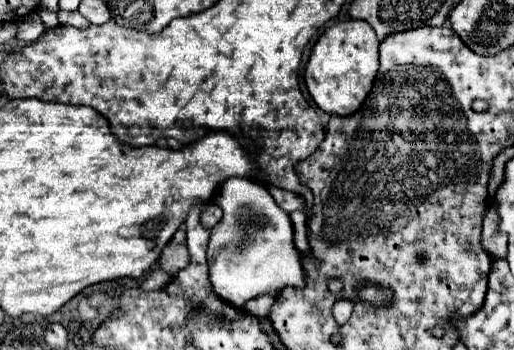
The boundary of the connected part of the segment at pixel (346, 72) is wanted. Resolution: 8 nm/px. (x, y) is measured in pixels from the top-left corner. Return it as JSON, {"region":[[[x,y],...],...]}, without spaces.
{"region":[[[339,21],[329,27],[315,43],[307,69],[305,83],[315,105],[329,115],[355,113],[369,95],[379,67],[379,39],[365,21]]]}

